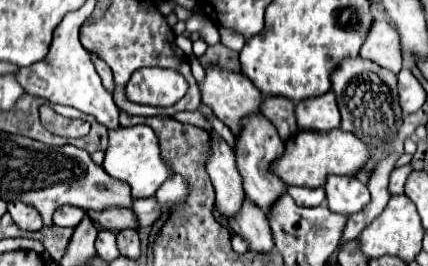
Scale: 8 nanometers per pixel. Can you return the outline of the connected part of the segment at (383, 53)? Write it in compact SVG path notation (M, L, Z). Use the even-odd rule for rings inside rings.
M374 18L368 38L364 40L364 46L360 48L360 56L368 58L382 68L392 70L394 74L402 68L402 54L400 54L400 40L396 30L386 18Z

